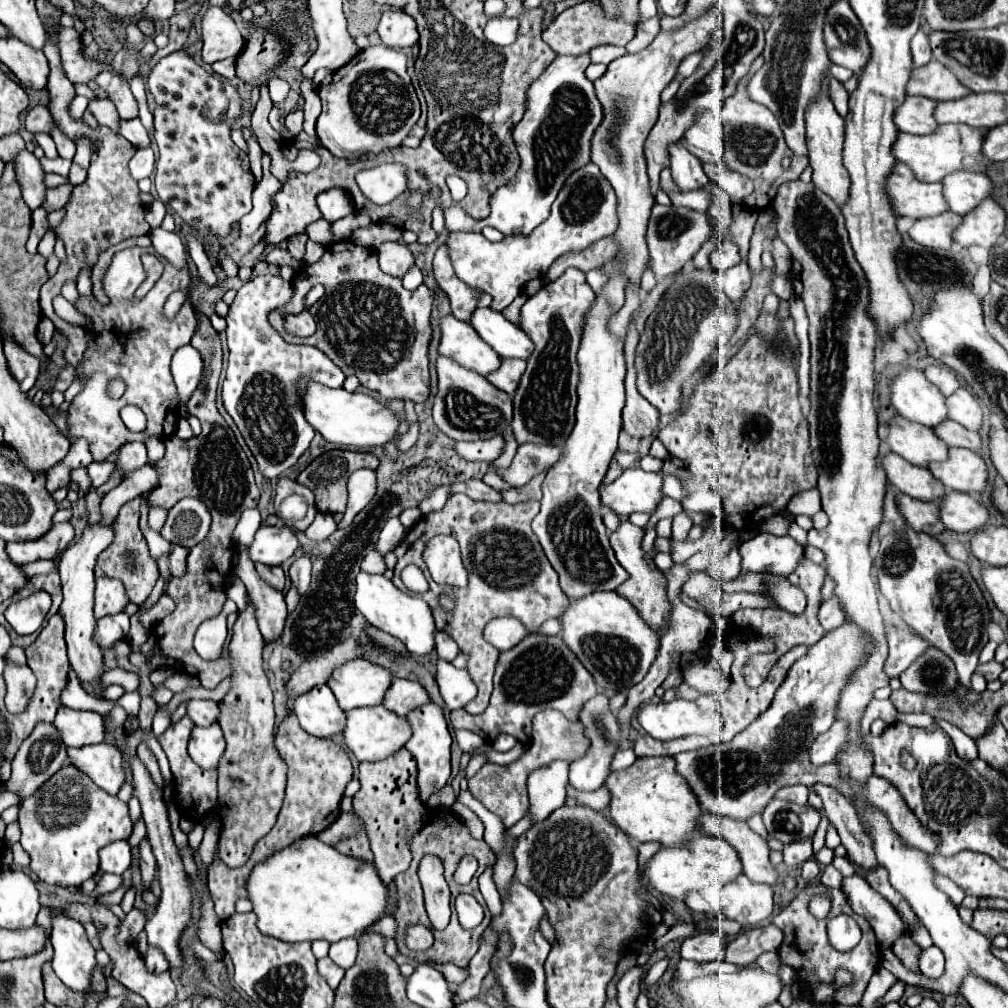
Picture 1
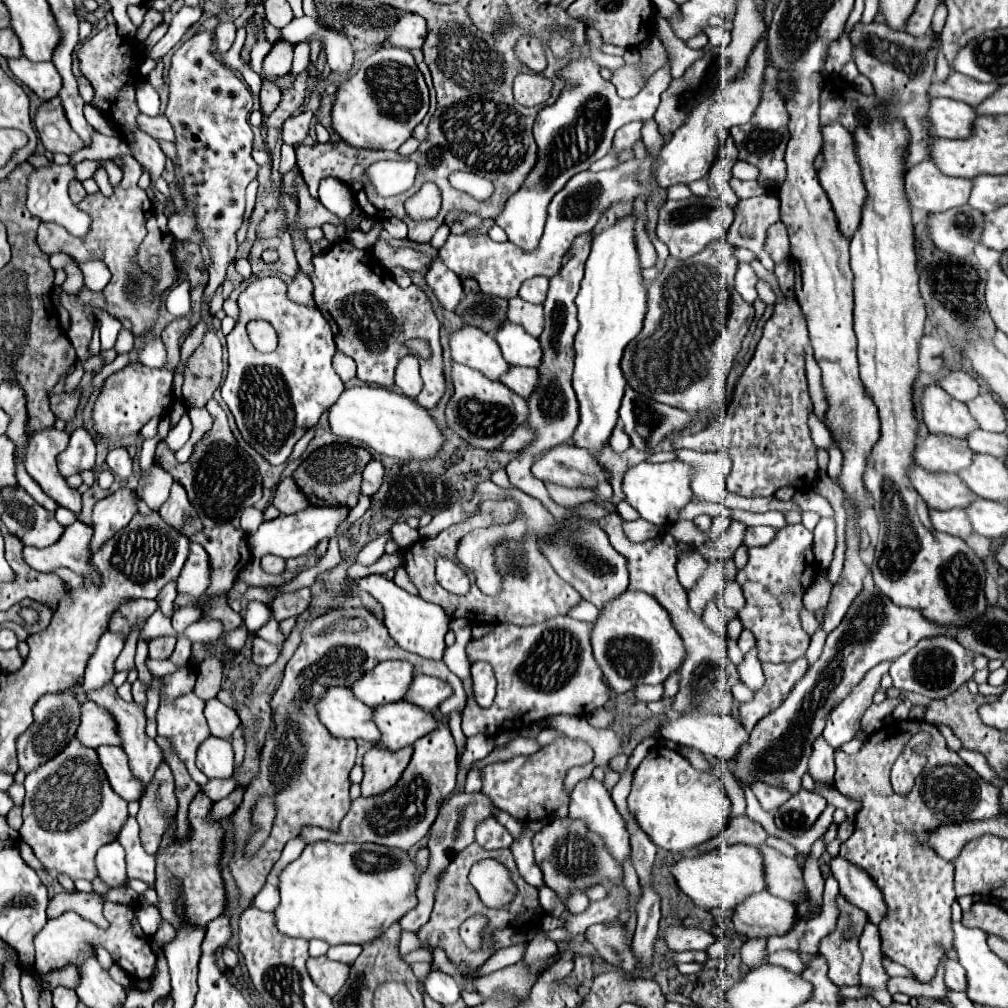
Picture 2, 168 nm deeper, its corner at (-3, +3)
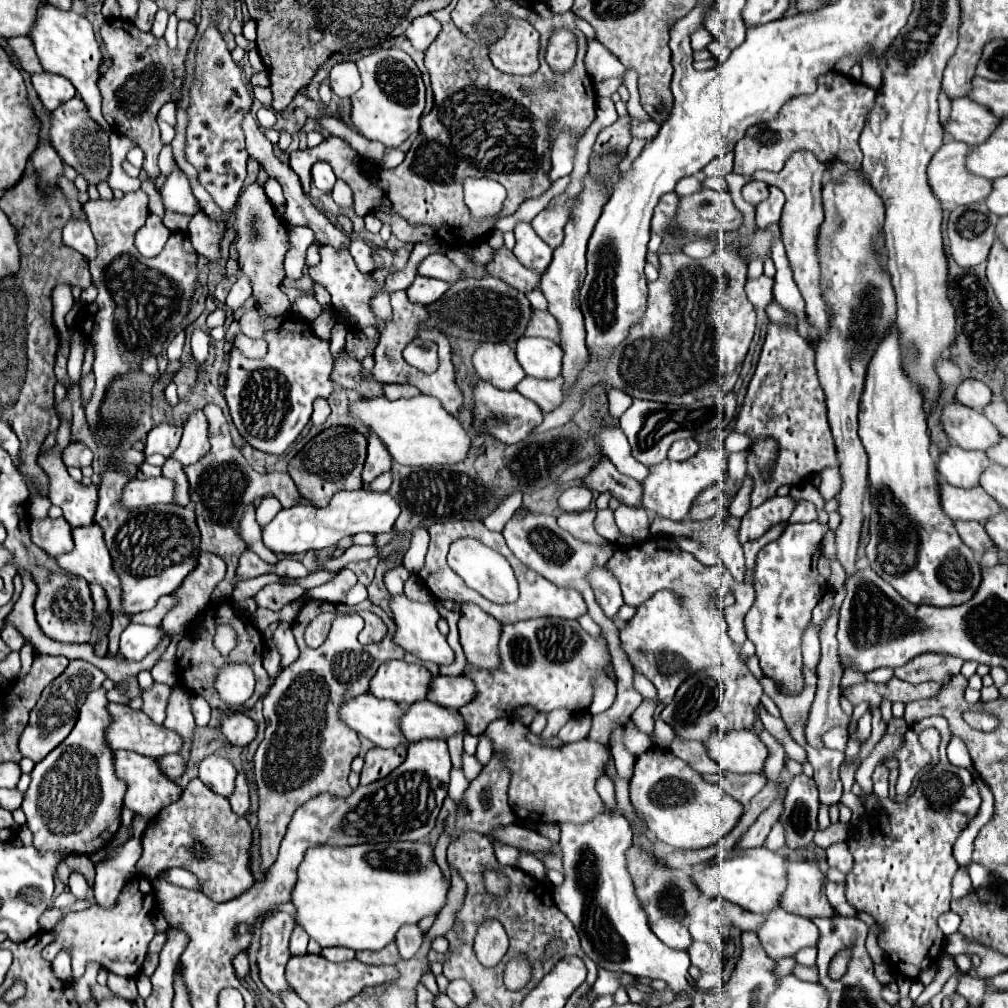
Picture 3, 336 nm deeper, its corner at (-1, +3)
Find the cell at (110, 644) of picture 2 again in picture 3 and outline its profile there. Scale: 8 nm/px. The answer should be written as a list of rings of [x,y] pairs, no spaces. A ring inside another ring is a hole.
[[[99,688],[91,692],[91,696],[87,696],[71,734],[53,752],[49,752],[41,762],[35,764],[31,772],[33,780],[29,790],[25,792],[25,800],[21,808],[27,816],[27,826],[35,836],[33,844],[41,852],[65,850],[71,854],[89,854],[107,846],[107,842],[115,838],[121,826],[121,808],[123,808],[123,796],[127,784],[115,774],[115,752],[107,746],[109,726],[111,726],[111,714],[107,712],[105,690]]]

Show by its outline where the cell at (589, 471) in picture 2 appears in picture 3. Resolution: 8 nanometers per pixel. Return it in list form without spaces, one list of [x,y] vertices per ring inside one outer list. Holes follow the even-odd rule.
[[[601,458],[597,462],[597,466],[591,470],[591,474],[587,478],[583,478],[581,482],[595,492],[611,494],[625,506],[631,506],[631,508],[641,506],[643,486],[637,480],[631,480],[629,476],[619,474],[619,470],[605,458]]]

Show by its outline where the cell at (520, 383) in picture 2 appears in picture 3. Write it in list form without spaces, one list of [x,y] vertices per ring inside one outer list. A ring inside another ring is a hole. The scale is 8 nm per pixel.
[[[527,376],[519,384],[517,392],[521,392],[525,398],[533,400],[547,414],[547,412],[553,412],[555,408],[561,406],[561,402],[563,402],[561,386],[563,386],[563,378],[559,378],[559,380],[535,380],[535,378]]]

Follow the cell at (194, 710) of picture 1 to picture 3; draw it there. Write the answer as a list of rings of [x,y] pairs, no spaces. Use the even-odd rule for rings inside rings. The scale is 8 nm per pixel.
[[[223,712],[221,720],[221,732],[227,736],[227,740],[235,746],[247,746],[257,736],[257,722],[253,722],[243,712]]]

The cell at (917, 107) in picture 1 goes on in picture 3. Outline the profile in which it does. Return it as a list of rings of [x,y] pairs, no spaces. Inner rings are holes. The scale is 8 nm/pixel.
[[[959,98],[953,100],[953,112],[945,132],[949,132],[955,140],[977,146],[987,142],[987,138],[997,130],[999,122],[1001,120],[995,118],[993,112],[983,104],[977,104],[971,98]]]

